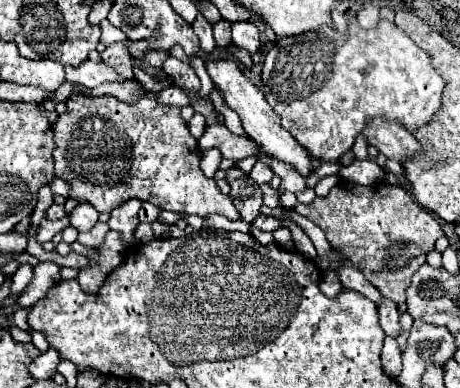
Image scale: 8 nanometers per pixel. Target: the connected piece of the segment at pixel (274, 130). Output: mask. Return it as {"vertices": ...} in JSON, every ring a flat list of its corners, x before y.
{"vertices":[[210,61,210,63,206,65,206,69,208,69,208,73,210,73,210,77,212,77,214,85,216,85,216,89,222,93,226,105,228,105,230,109,234,109,234,111,240,115,246,133,248,133,268,155,272,155,272,157,276,157,276,159,280,159,280,161,292,165,302,177,308,177,308,175,314,171,314,167,316,167,312,155,310,155,302,145,298,145,298,141,296,141,288,131,282,129,280,117,278,117,278,115,274,113,274,109,268,105,264,93,240,71,238,63,236,63,236,61]]}

